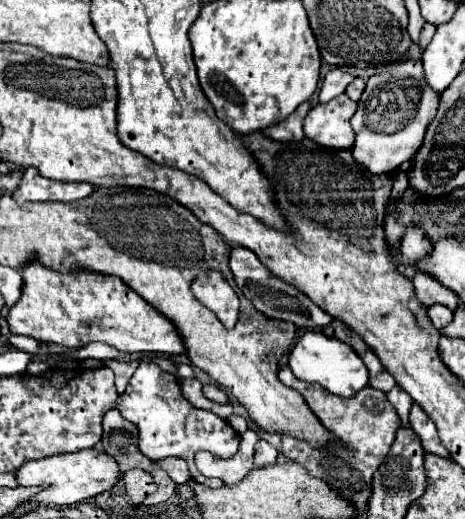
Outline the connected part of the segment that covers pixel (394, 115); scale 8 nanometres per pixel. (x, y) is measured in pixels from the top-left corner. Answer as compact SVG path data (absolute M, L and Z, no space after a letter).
M405 59L389 71L373 75L359 99L357 113L351 117L351 125L357 133L353 145L355 161L359 161L367 171L383 175L397 169L403 161L413 159L437 113L437 107L439 93L425 81L421 59Z

